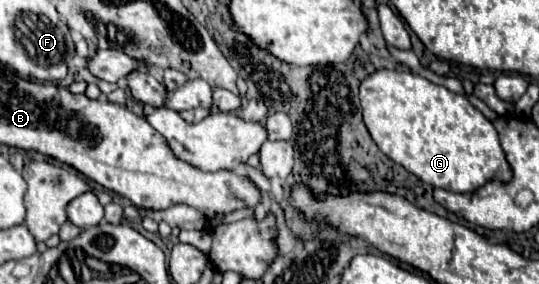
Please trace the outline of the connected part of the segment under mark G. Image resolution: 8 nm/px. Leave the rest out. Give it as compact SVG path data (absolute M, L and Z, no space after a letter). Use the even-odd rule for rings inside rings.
M378 69L360 83L360 103L364 123L380 151L424 183L470 193L494 177L510 179L494 125L464 95L416 73Z

